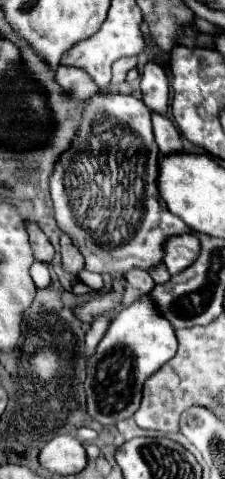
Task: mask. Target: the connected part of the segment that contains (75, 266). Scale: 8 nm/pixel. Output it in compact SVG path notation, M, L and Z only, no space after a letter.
M64 233L62 239L60 239L60 247L62 247L62 263L64 263L64 269L68 273L78 273L84 267L84 257L80 255L78 247L72 243L72 237Z

